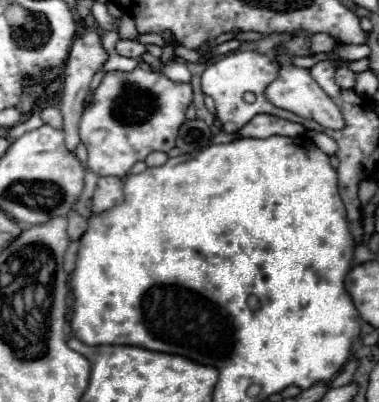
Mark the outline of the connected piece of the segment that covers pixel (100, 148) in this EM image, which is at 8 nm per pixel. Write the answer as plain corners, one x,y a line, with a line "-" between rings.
138,66
132,72
106,74
80,118
80,140
88,150
88,170
98,176
124,178
150,152
170,152
176,146
178,128
184,124
190,104
192,86
174,82
158,70

